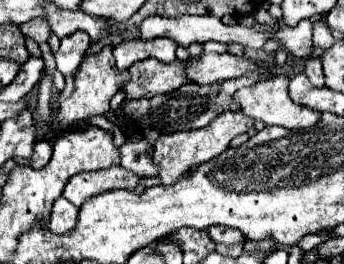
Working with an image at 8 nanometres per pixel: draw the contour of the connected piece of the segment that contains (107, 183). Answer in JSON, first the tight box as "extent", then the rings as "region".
{"extent":[62,166,146,206],"region":[[[112,166],[112,168],[106,168],[106,170],[82,172],[82,174],[72,176],[68,180],[62,196],[68,198],[74,206],[82,206],[88,198],[102,194],[106,190],[116,190],[116,188],[134,190],[136,194],[142,194],[146,190],[138,176],[124,170],[122,166]]]}

